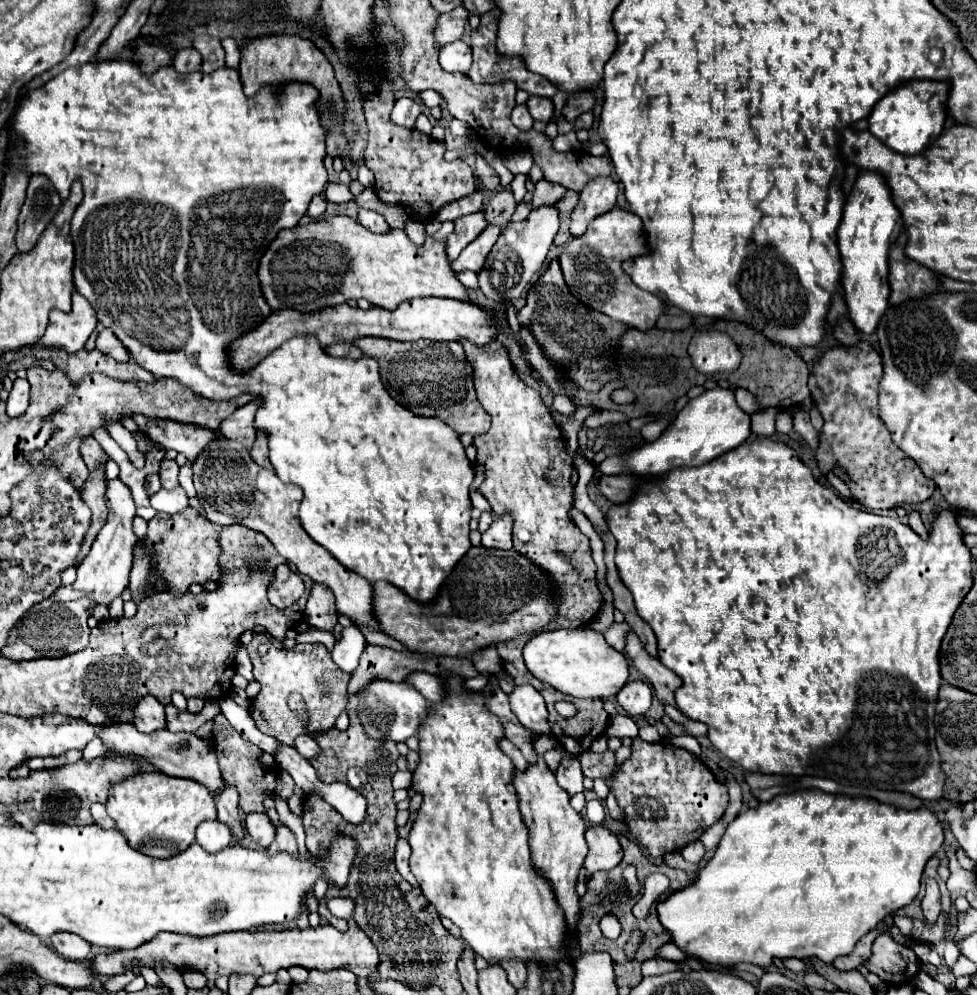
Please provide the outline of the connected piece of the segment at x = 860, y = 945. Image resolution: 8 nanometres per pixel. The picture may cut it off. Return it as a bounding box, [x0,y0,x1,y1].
[833,930,879,970]

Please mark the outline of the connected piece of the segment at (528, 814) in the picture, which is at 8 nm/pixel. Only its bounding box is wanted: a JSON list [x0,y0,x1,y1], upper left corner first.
[513,760,587,932]

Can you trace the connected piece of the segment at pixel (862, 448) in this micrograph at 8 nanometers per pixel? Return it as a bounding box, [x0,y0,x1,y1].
[809,342,935,510]

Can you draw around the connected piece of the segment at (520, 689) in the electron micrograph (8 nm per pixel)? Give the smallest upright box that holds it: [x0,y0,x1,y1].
[509,686,549,734]

